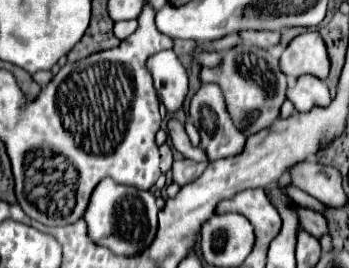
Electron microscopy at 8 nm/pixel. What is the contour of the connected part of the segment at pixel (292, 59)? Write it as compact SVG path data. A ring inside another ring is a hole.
M316 31L294 37L280 57L280 69L288 77L314 75L318 79L326 79L330 71L330 61L322 37Z

